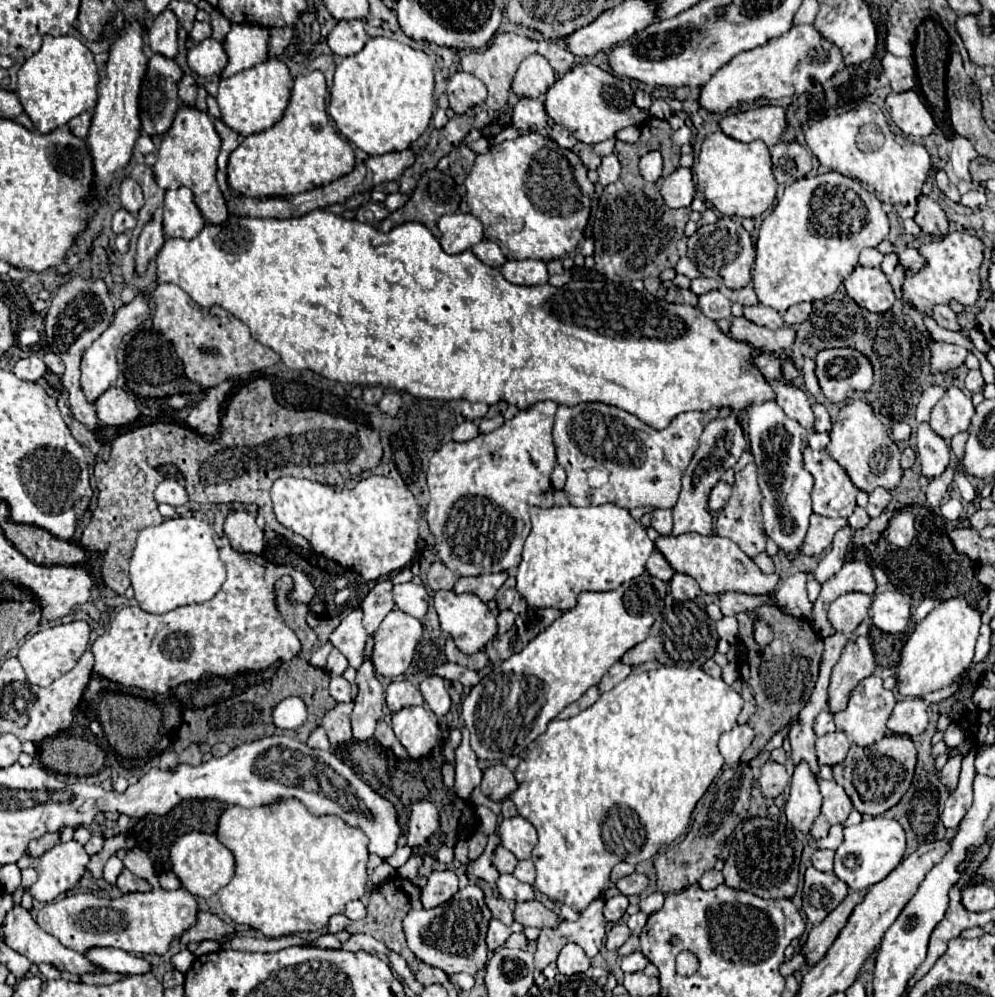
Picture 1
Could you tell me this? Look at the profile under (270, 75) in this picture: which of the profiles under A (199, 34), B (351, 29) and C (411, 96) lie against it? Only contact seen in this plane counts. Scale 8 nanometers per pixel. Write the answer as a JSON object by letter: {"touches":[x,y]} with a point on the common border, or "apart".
{"A":"apart","B":"apart","C":"apart"}

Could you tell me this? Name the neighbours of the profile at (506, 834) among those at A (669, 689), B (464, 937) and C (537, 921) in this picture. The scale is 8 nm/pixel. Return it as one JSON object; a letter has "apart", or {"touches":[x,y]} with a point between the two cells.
{"A":{"touches":[534,828]},"B":"apart","C":"apart"}

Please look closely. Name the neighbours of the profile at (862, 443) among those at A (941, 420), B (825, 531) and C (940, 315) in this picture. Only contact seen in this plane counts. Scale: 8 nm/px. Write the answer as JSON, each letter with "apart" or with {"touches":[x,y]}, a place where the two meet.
{"A":"apart","B":"apart","C":"apart"}

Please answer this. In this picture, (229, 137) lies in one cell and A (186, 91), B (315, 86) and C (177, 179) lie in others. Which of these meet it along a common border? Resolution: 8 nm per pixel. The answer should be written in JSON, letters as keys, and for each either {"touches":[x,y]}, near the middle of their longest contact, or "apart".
{"A":"apart","B":{"touches":[232,152]},"C":{"touches":[221,143]}}

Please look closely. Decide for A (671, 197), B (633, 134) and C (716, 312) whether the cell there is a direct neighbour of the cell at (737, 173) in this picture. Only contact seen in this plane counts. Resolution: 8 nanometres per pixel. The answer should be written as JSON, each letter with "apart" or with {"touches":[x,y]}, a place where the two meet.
{"A":{"touches":[694,179]},"B":"apart","C":"apart"}

